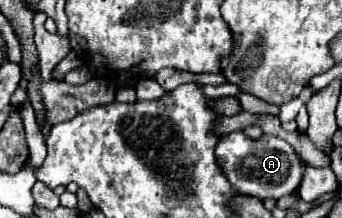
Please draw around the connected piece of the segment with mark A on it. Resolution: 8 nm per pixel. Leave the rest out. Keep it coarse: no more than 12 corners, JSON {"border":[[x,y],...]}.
{"border":[[229,133],[215,153],[233,189],[261,201],[299,185],[287,141]]}

